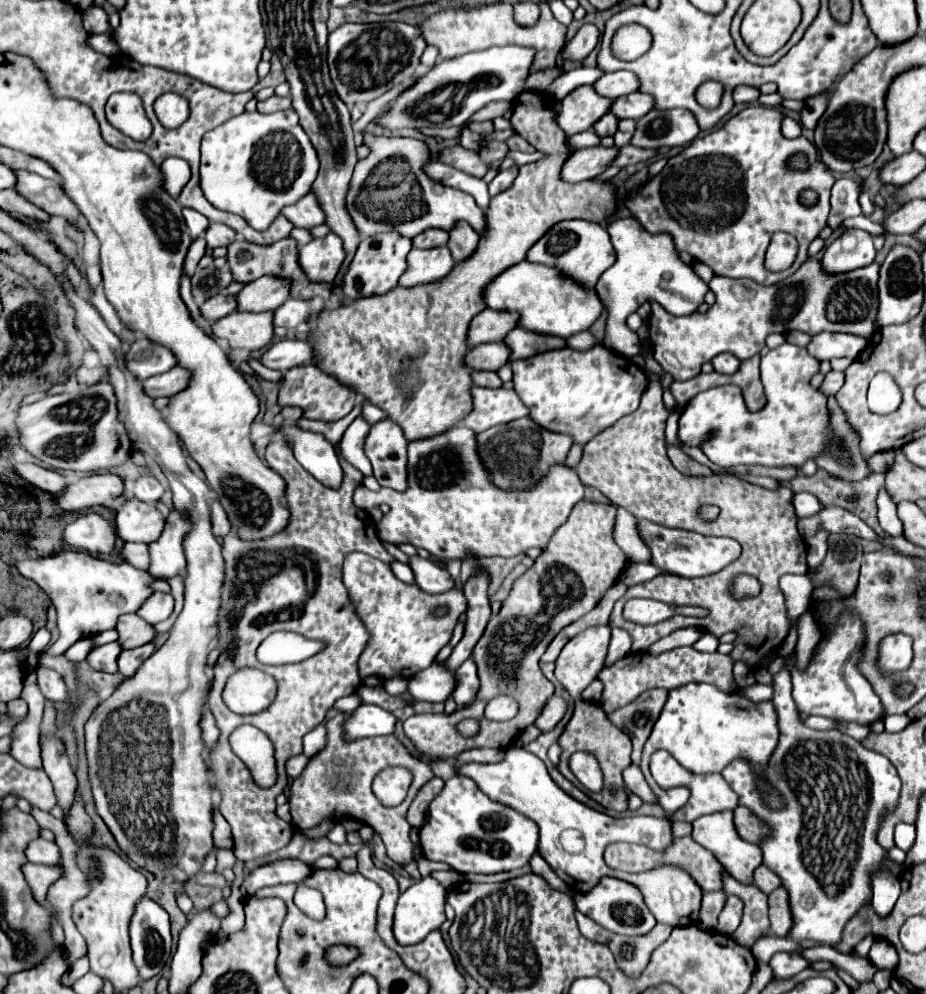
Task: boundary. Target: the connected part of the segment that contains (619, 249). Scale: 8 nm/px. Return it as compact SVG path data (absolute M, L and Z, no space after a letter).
M634 217L612 221L608 225L608 233L612 237L616 261L596 283L596 291L600 299L604 299L608 311L604 345L630 359L641 352L641 342L637 333L626 327L628 315L648 301L660 303L672 315L690 315L704 303L708 285L694 273L690 265L678 259L672 237L666 233L652 235Z

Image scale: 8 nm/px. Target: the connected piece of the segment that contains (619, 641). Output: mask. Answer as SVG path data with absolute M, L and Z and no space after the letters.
M612 629L612 641L610 641L606 665L612 665L620 657L628 655L630 653L630 645L632 645L632 637L628 635L628 631L624 631L624 629Z

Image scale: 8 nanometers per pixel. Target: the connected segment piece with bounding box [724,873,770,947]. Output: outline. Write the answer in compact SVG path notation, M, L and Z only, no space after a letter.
M724 873L724 891L728 895L738 895L744 901L744 919L732 933L732 939L740 945L752 947L760 935L770 929L768 897L756 885L742 885L728 873Z

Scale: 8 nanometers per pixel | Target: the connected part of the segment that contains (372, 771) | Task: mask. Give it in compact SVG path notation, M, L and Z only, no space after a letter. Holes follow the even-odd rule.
M338 713L326 723L326 729L328 729L326 747L318 755L314 755L306 765L304 773L292 781L290 801L288 801L290 813L292 813L292 825L300 829L312 829L326 819L334 821L334 819L342 820L345 816L351 817L354 821L370 825L382 837L388 857L400 865L406 865L414 859L414 845L408 837L410 825L406 821L406 811L414 801L416 793L420 791L420 787L428 783L434 777L434 773L430 765L412 757L408 749L394 735L364 737L354 741L344 739L342 725L346 719L348 719L348 713ZM394 765L410 769L414 775L414 781L410 785L408 797L398 807L384 807L372 793L372 781L382 769L394 767Z

